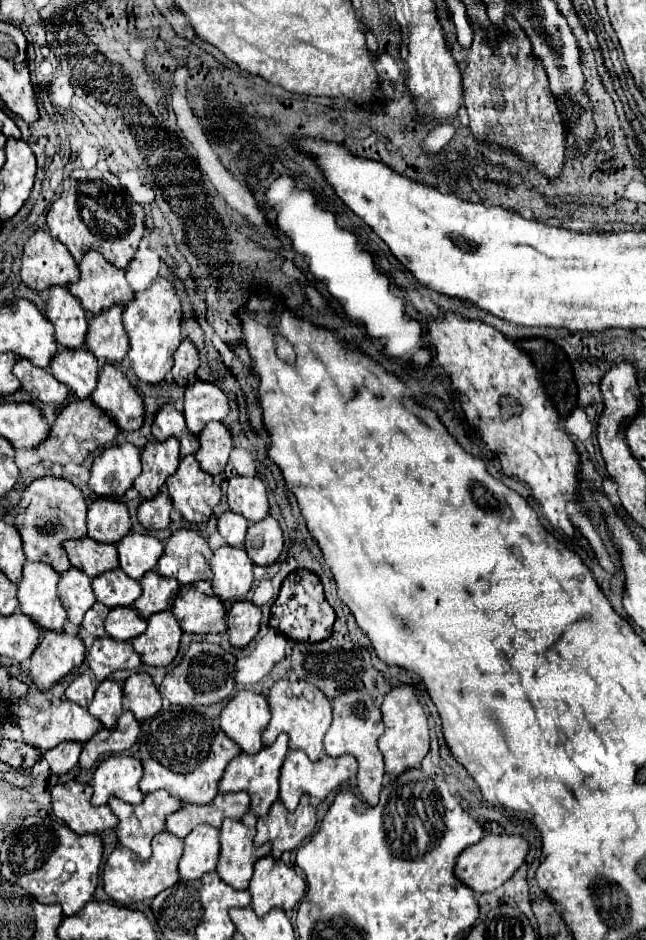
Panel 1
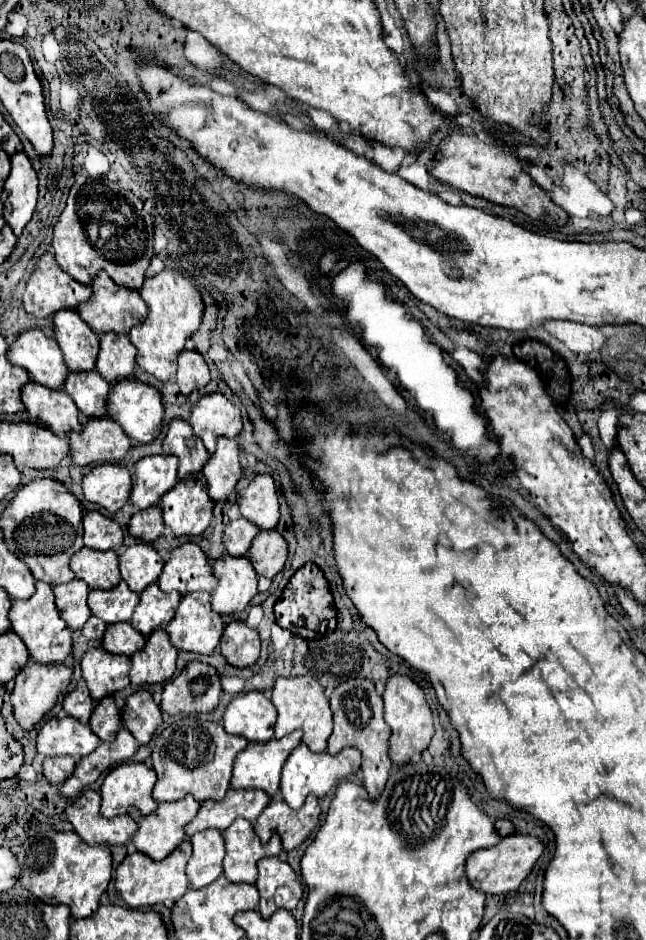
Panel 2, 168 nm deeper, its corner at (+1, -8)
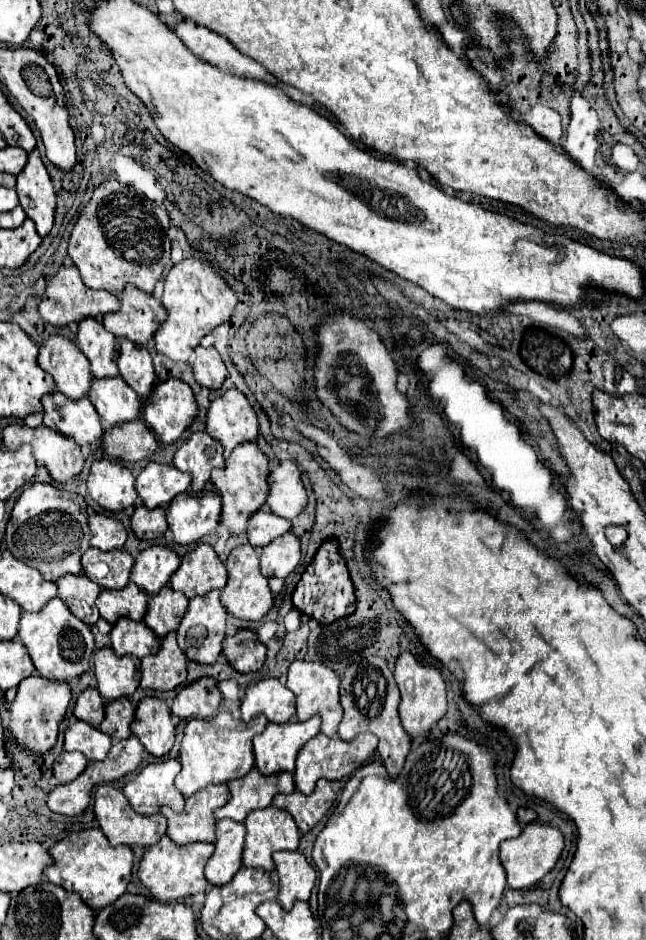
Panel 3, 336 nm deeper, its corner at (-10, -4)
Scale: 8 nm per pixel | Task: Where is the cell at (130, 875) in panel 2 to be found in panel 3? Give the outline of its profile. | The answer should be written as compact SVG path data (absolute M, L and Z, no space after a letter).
M163 836L157 844L153 844L151 848L145 850L139 870L137 870L137 876L157 902L173 902L177 898L205 892L207 880L203 876L203 868L205 868L205 862L209 860L213 848L215 846L209 842L187 844L185 848L179 848L177 844L171 844L171 840L167 836Z

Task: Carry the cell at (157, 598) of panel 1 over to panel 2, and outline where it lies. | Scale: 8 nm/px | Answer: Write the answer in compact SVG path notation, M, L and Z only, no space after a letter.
M150 584L140 594L140 604L136 606L130 624L144 636L150 636L156 628L166 626L168 620L172 620L176 614L176 604L180 604L178 592L166 594L158 588L158 584Z

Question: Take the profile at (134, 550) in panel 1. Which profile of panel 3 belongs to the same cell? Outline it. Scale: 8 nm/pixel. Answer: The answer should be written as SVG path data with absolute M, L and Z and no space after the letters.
M149 546L135 558L131 582L135 582L147 594L157 594L169 584L169 578L179 564L179 556L169 546Z

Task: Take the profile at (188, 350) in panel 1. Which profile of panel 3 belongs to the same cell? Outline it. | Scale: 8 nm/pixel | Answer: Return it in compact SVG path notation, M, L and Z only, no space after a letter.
M197 346L195 348L193 374L201 386L217 390L227 376L227 368L225 368L225 364L223 364L223 360L215 348Z

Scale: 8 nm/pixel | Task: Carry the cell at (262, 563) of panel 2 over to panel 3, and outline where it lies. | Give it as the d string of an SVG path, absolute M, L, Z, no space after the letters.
M287 532L261 550L261 572L267 578L287 578L295 570L299 560L299 538L293 532Z

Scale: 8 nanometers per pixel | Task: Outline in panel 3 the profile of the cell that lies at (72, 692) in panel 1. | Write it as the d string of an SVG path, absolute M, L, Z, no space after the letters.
M87 688L79 694L73 714L77 716L77 720L83 720L91 726L99 726L103 722L103 708L105 704L101 694L95 688Z

